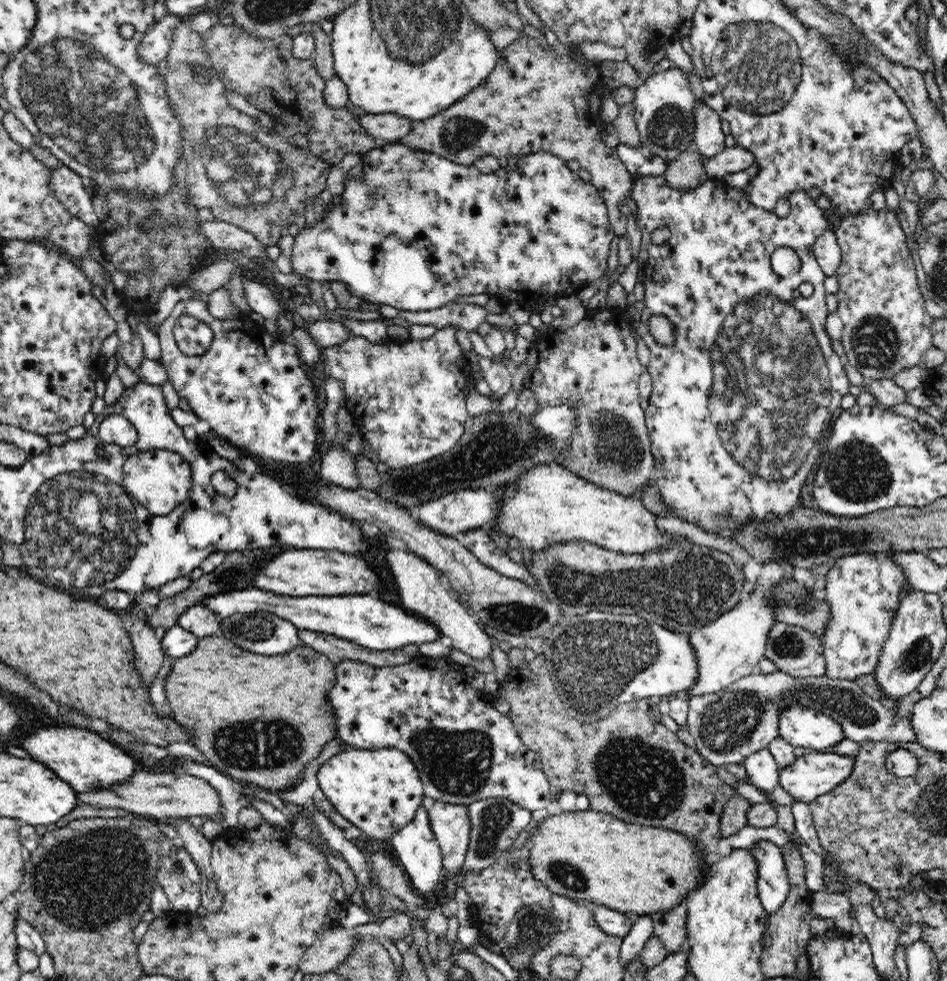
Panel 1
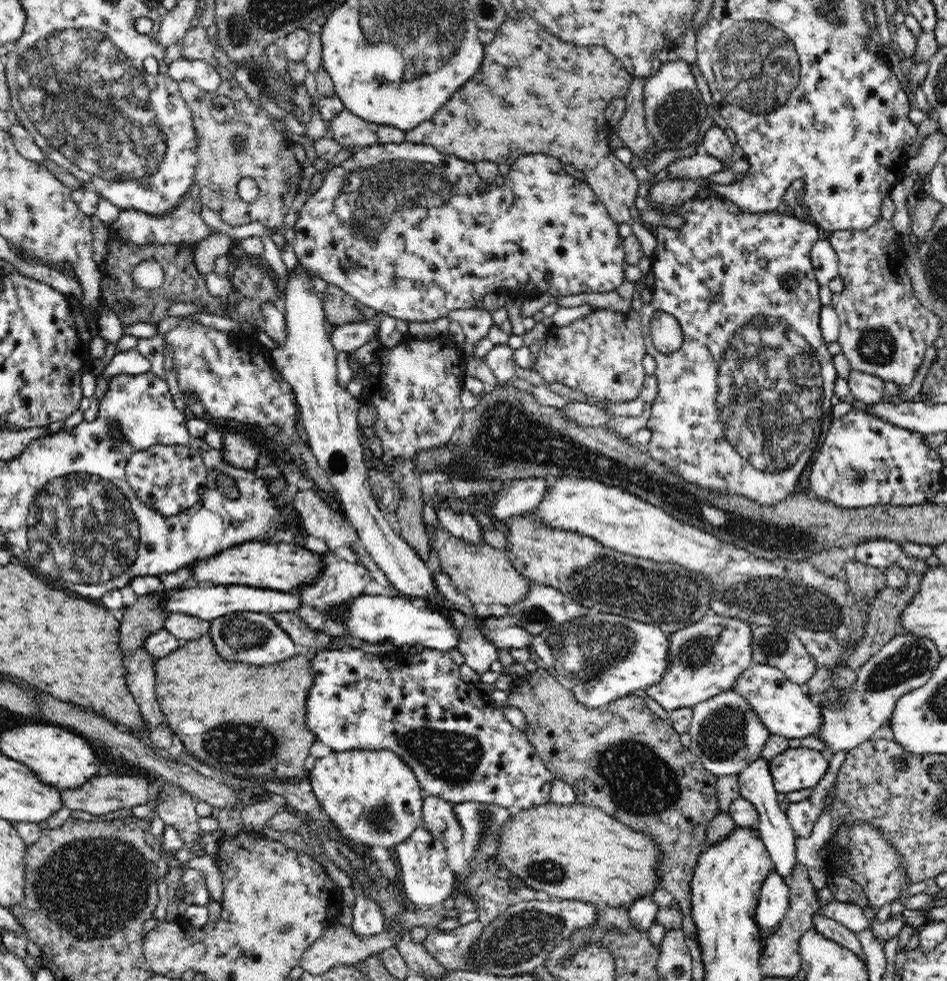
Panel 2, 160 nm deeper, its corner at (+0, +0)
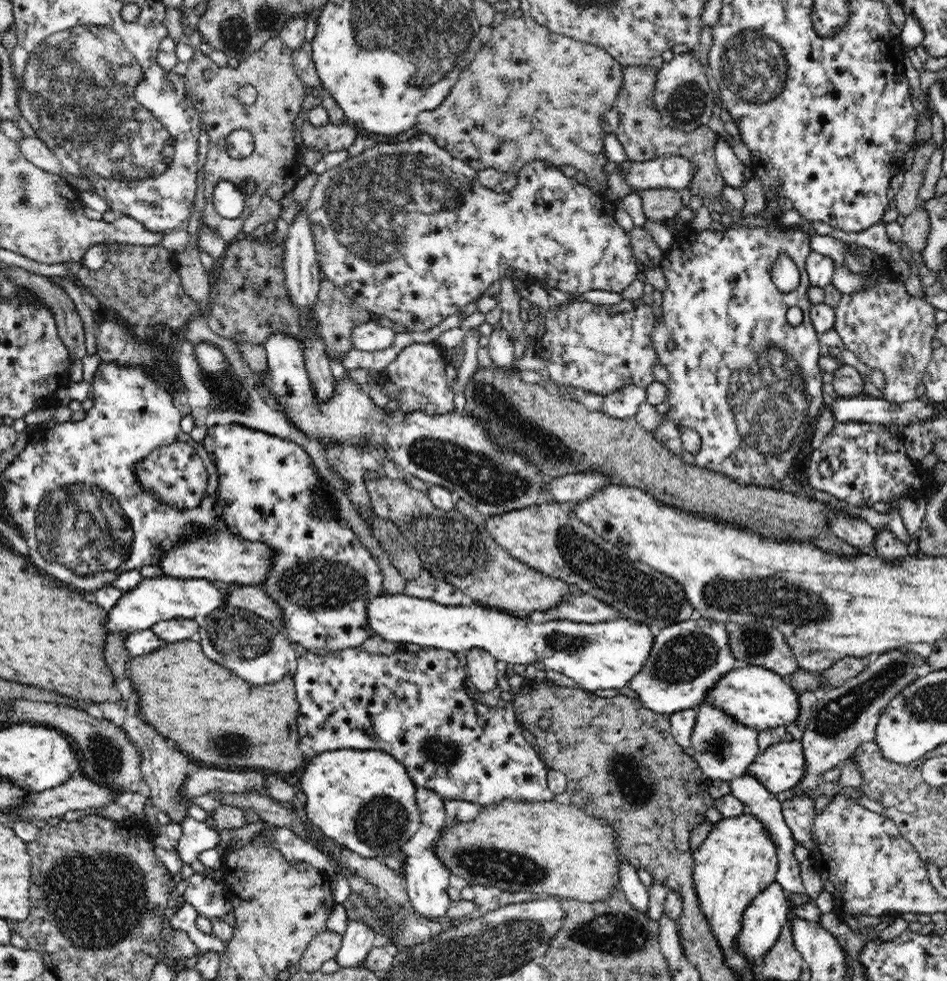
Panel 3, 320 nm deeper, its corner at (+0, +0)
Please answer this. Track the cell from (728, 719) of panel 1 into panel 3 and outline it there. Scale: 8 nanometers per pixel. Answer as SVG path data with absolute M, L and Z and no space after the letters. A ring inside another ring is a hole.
M702 702L697 706L696 722L690 736L690 746L694 748L693 757L699 764L704 775L712 781L726 780L742 776L746 773L749 764L760 754L757 743L759 731L740 724L733 716L716 708L709 702Z

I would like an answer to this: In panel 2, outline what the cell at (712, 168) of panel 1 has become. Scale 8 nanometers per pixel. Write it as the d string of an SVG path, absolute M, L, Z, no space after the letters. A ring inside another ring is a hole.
M699 151L671 162L666 167L669 178L707 178L726 169L721 160L707 152Z

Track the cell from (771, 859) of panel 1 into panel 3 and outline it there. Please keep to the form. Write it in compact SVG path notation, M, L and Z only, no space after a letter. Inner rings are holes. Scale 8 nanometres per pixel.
M778 882L769 884L750 901L749 907L742 913L742 930L738 934L737 951L744 954L743 957L748 961L765 955L776 944L782 930L787 926L789 910L786 891Z

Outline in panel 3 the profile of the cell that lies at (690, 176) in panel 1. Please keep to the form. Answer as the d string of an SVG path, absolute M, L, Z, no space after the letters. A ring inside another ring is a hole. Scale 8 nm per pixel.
M650 188L639 191L645 217L649 221L672 219L682 208L682 198L672 188Z

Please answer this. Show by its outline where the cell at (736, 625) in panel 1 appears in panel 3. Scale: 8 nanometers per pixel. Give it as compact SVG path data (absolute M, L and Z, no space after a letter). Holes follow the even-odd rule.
M701 617L697 620L685 620L678 624L671 624L669 627L664 627L660 629L660 633L655 636L654 642L652 643L651 651L647 656L646 662L642 665L642 668L639 668L639 671L632 677L632 680L629 682L630 688L636 691L638 695L638 700L650 710L654 710L660 714L668 714L689 709L690 707L699 706L705 699L705 694L718 682L718 679L721 676L724 676L726 672L730 672L730 669L735 667L735 658L732 654L732 651L729 647L728 642L728 633L723 625L717 624L717 621L714 621L710 618Z

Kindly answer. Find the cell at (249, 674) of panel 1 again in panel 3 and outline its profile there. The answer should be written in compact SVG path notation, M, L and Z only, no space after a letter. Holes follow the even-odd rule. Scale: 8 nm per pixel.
M191 639L164 644L159 649L154 650L147 655L139 657L133 657L134 660L129 660L128 666L132 668L126 668L128 678L132 682L132 686L138 690L138 672L140 672L140 714L144 714L144 722L152 724L156 730L164 738L172 738L176 740L178 746L182 748L182 753L186 756L192 756L196 760L205 762L207 766L215 766L218 768L238 769L239 771L256 771L273 774L274 772L292 772L297 768L304 767L308 758L302 753L299 743L299 734L297 729L297 716L299 713L299 702L295 693L295 682L293 679L294 674L286 674L284 678L278 680L278 682L272 682L272 684L262 684L262 686L250 686L246 684L242 678L234 676L230 670L222 668L220 664L214 664L213 660L210 660L202 650L199 642L192 641Z

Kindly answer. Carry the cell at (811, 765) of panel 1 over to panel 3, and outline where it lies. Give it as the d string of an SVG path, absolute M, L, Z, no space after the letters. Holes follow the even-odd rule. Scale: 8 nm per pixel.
M782 741L768 745L749 764L747 772L765 786L770 793L778 795L800 784L805 773L805 758L801 741Z

